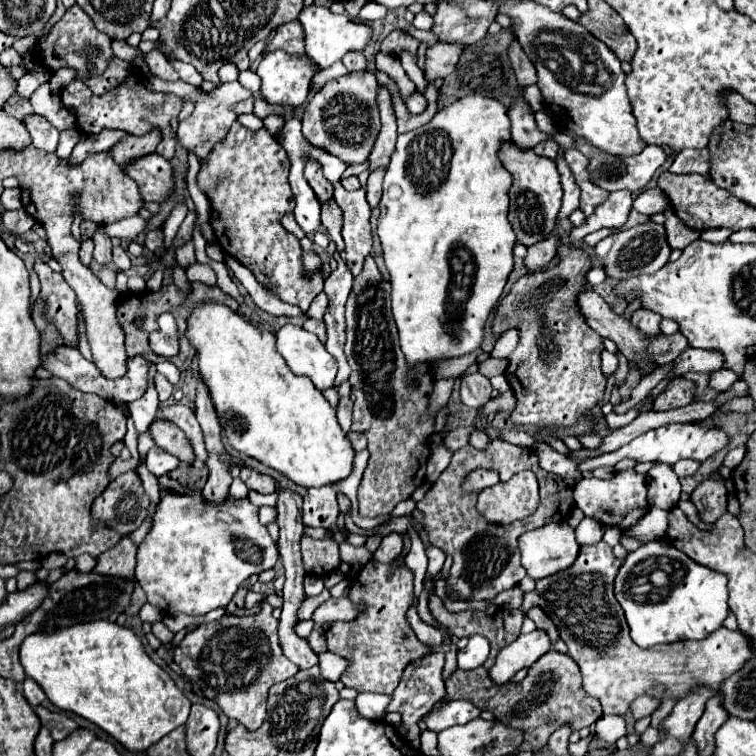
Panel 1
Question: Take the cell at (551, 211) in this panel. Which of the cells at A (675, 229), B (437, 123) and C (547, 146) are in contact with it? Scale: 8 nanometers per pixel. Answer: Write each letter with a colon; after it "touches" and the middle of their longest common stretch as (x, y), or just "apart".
A: apart
B: touches (508, 188)
C: touches (543, 155)

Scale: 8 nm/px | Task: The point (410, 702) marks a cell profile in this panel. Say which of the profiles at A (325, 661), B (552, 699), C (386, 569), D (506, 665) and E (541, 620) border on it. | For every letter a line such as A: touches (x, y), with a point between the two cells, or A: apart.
A: apart
B: touches (445, 689)
C: touches (404, 670)
D: apart
E: apart

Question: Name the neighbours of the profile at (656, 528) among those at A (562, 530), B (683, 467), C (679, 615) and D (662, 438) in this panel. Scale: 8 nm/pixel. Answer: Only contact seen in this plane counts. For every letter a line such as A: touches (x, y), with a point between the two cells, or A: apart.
A: apart
B: apart
C: touches (653, 540)
D: apart

